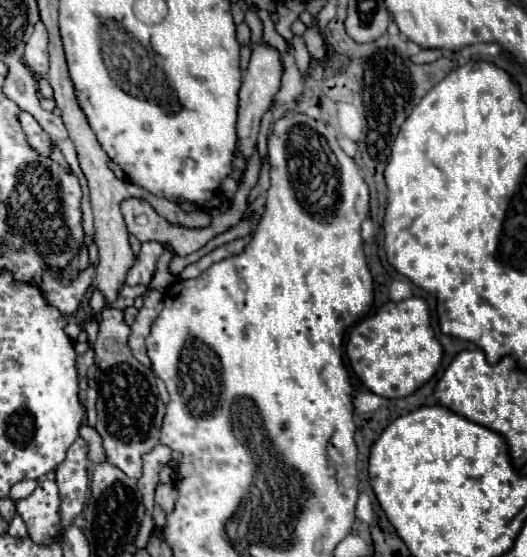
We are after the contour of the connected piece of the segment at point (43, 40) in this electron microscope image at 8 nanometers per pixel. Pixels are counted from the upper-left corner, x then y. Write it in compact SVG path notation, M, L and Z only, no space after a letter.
M42 21L36 23L34 33L26 43L24 63L36 75L46 75L48 73L48 31L46 31Z

